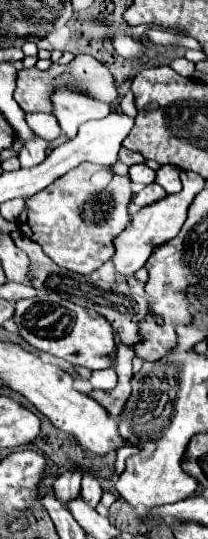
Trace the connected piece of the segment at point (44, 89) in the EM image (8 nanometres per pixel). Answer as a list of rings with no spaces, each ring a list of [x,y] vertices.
[[[80,54],[72,62],[68,62],[68,64],[52,64],[46,72],[44,70],[38,70],[38,68],[20,70],[18,76],[16,76],[16,102],[28,114],[32,114],[32,112],[52,114],[54,106],[52,106],[50,96],[56,90],[60,90],[60,88],[80,90],[80,92],[88,94],[90,98],[102,100],[102,102],[106,102],[110,106],[114,106],[118,102],[118,90],[116,90],[114,76],[110,74],[110,70],[104,64],[100,64],[96,58],[92,58],[88,54]]]

